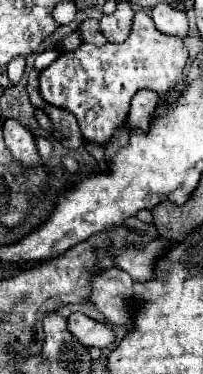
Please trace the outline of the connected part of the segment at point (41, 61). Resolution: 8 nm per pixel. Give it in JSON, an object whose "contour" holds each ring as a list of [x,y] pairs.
{"contour":[[[48,49],[48,51],[44,51],[44,53],[38,53],[38,57],[36,57],[36,61],[34,61],[34,67],[36,67],[38,71],[46,69],[58,55],[60,55],[58,49]]]}

